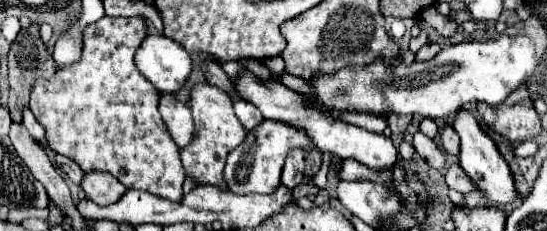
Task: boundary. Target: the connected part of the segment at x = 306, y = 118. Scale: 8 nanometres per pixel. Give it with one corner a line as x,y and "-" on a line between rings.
242,72
236,80
234,80
234,86
236,86
236,92
252,102
264,118
270,118
270,120
280,120
288,126
296,126
296,130
304,130
308,136
312,136
312,142
318,150
322,152
330,152
334,156
340,156
342,160
344,158
354,158
358,162
362,162
364,166
368,168
374,168
374,170
390,170
394,164
396,164
396,146
392,144
390,138
386,138
384,134
374,134
374,132
368,132
360,126
354,126
354,124
346,124
342,120
336,120
336,118
330,118
326,114
320,114
312,108
312,104
308,100
304,100
304,96
300,96
298,92
286,88
284,84
276,82
276,80
260,80
256,78
252,72

